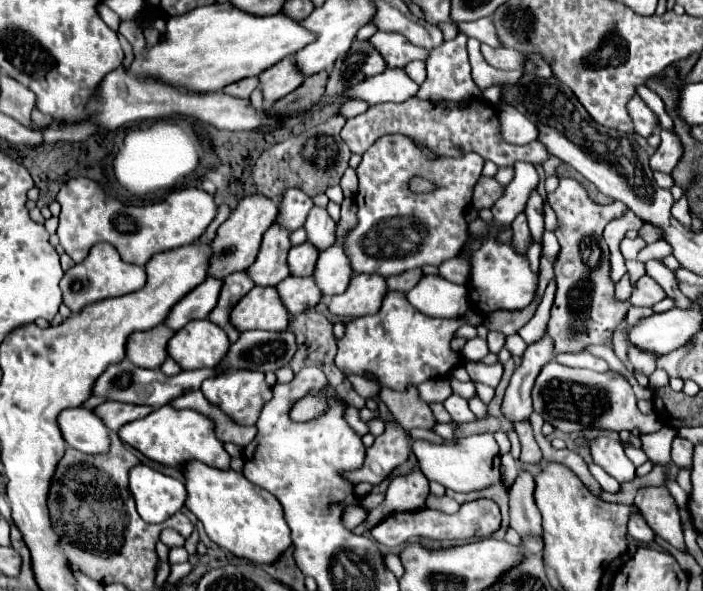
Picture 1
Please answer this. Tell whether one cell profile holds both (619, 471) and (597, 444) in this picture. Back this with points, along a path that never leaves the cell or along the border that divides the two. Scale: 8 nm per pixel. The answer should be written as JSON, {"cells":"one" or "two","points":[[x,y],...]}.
{"cells":"one","points":[[605,460]]}

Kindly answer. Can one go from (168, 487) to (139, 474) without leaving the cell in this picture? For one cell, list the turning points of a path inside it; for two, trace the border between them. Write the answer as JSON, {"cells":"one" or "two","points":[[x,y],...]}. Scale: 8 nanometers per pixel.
{"cells":"one","points":[[167,484],[154,487]]}

